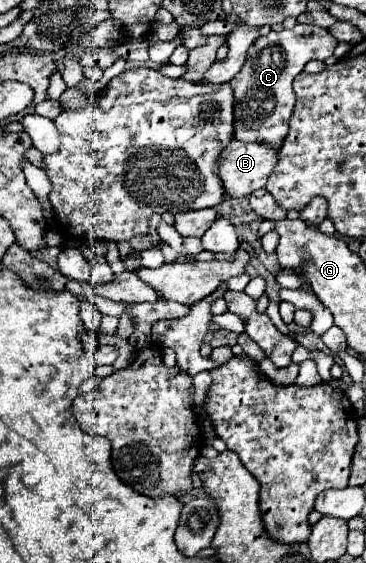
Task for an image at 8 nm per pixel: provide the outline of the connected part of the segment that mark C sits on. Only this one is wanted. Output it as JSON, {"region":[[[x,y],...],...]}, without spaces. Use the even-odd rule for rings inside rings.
{"region":[[[297,23],[291,31],[271,31],[267,37],[257,39],[247,51],[243,69],[229,83],[235,91],[235,139],[281,147],[295,105],[295,93],[291,89],[295,75],[301,73],[307,61],[325,61],[331,57],[335,45],[337,39],[329,33],[329,29],[301,23]]]}

